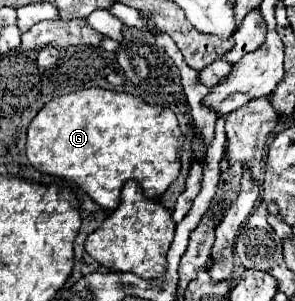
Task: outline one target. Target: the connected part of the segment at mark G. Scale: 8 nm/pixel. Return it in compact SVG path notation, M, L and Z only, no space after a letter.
M85 89L51 99L35 115L27 129L27 159L29 163L47 175L71 181L85 191L97 205L113 211L119 205L121 187L127 181L137 181L149 199L159 199L165 189L177 179L181 169L181 131L177 117L171 109L149 105L135 95L115 93L105 89Z

